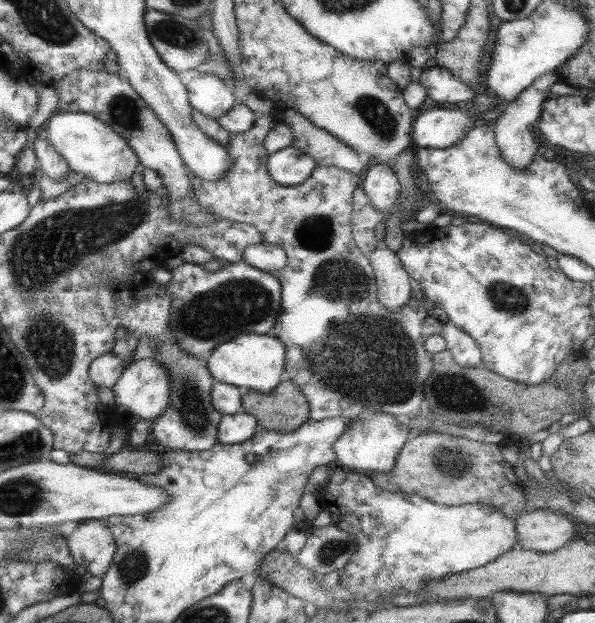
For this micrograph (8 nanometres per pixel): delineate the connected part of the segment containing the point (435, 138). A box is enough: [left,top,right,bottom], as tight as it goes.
[410,108,474,150]

